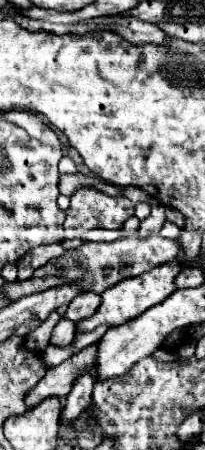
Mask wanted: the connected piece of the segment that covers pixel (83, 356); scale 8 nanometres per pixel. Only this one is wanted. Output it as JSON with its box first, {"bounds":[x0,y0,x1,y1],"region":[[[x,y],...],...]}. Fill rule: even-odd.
{"bounds":[26,344,98,408],"region":[[[92,344],[92,346],[84,348],[84,352],[78,352],[72,358],[68,358],[66,362],[62,362],[54,368],[48,368],[46,376],[36,384],[36,388],[32,392],[28,392],[26,406],[32,408],[48,396],[56,396],[56,398],[66,396],[72,390],[74,380],[80,378],[84,372],[96,376],[96,370],[94,370],[96,368],[96,348],[98,348],[98,344]]]}

